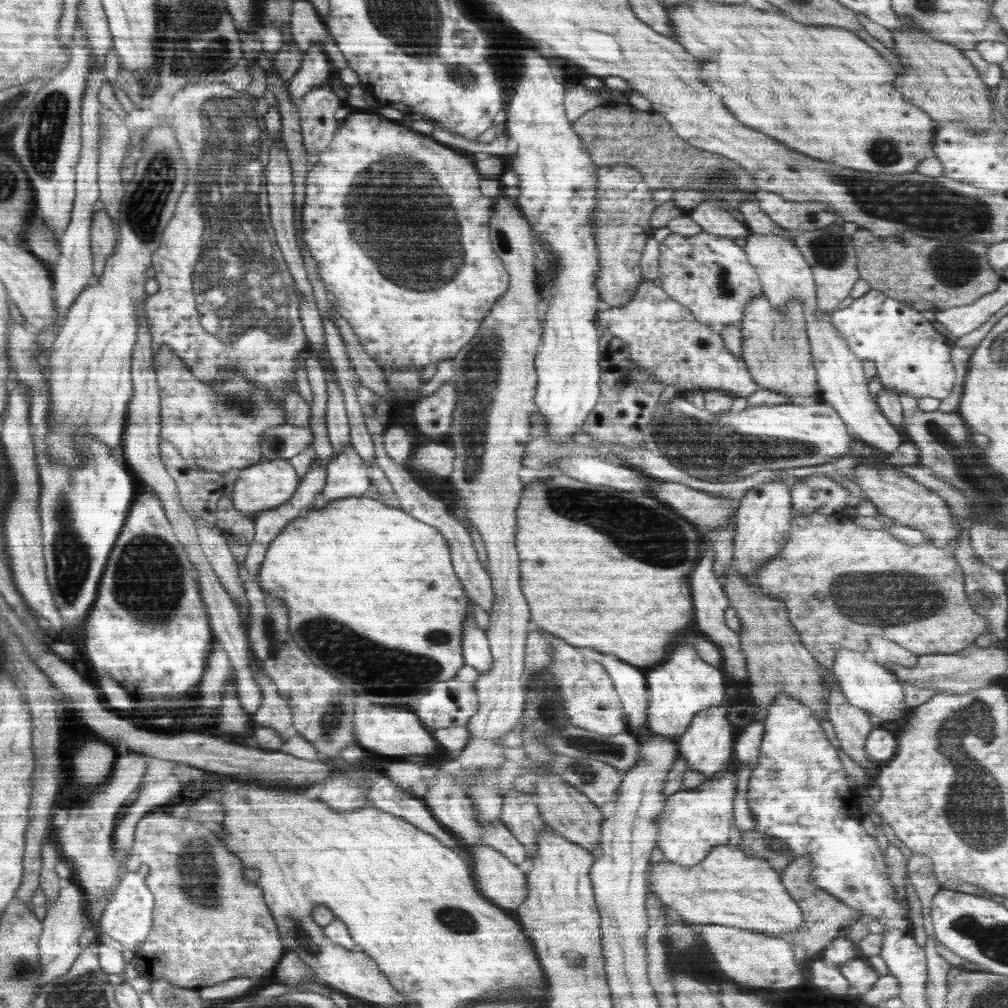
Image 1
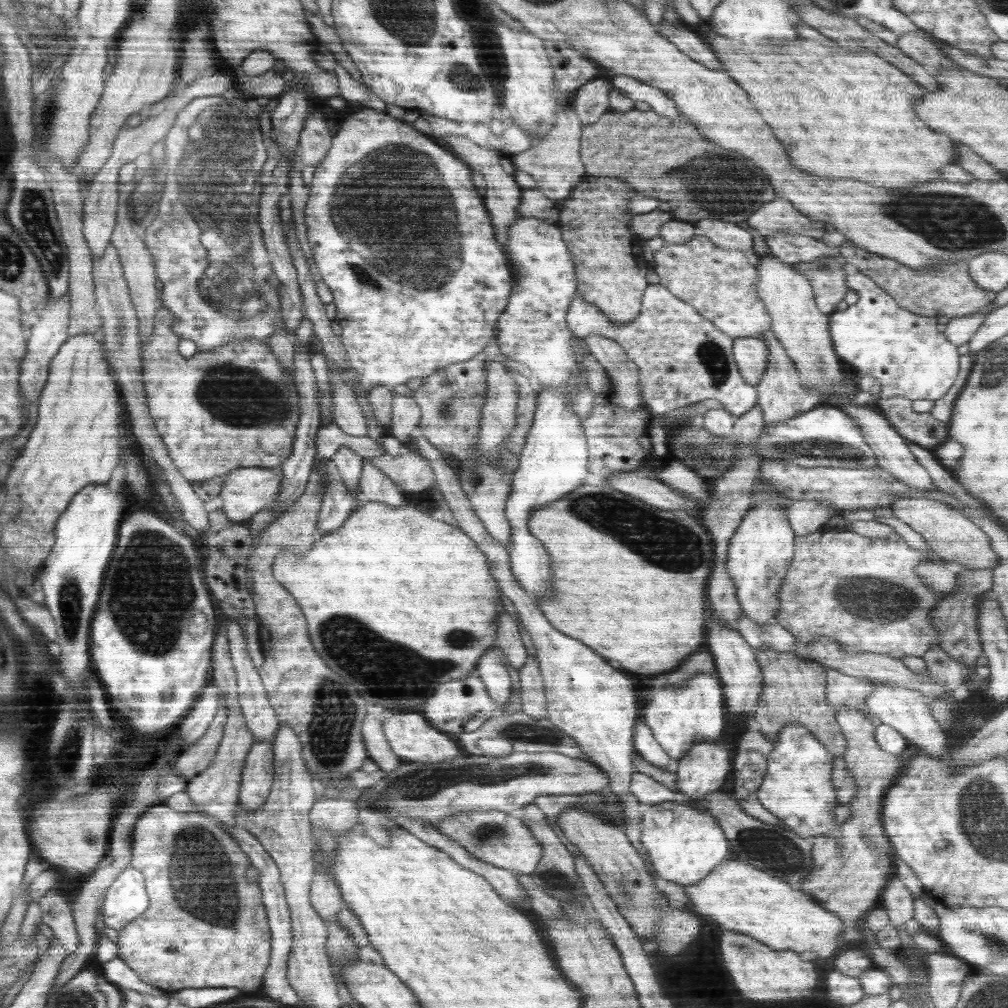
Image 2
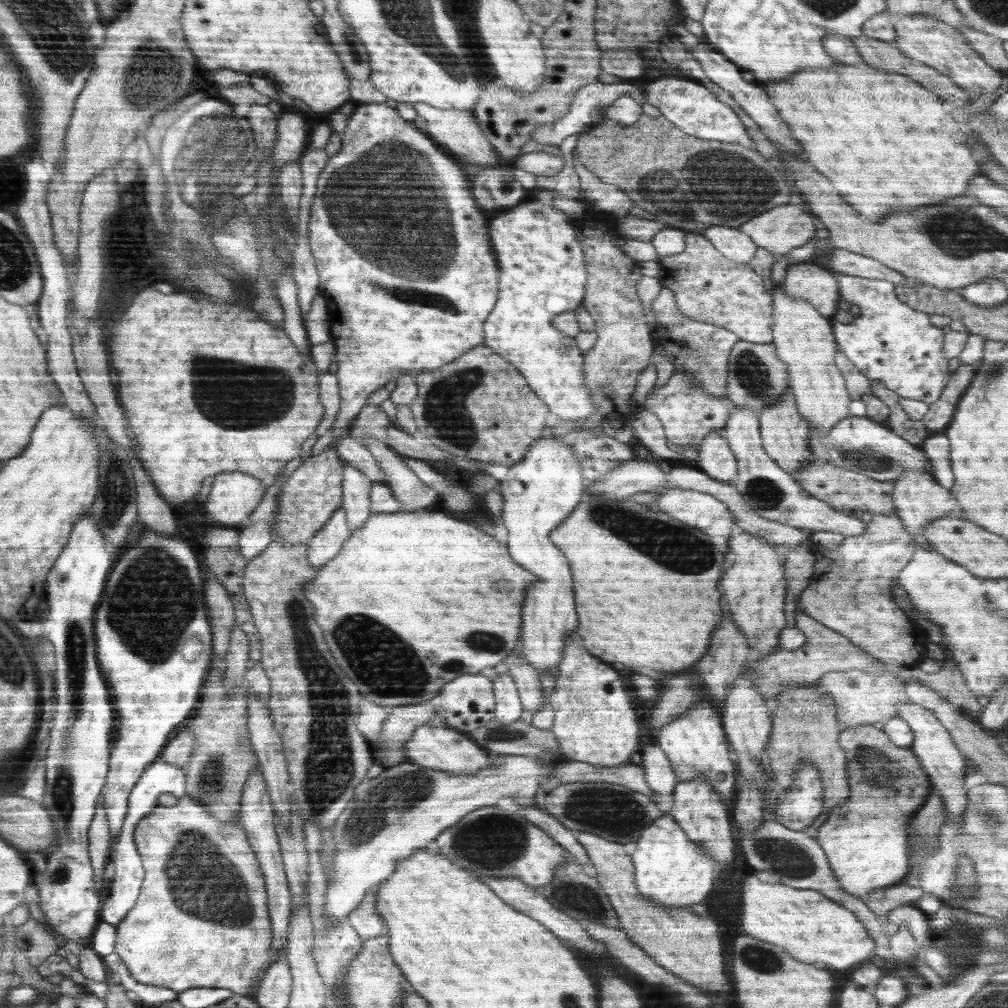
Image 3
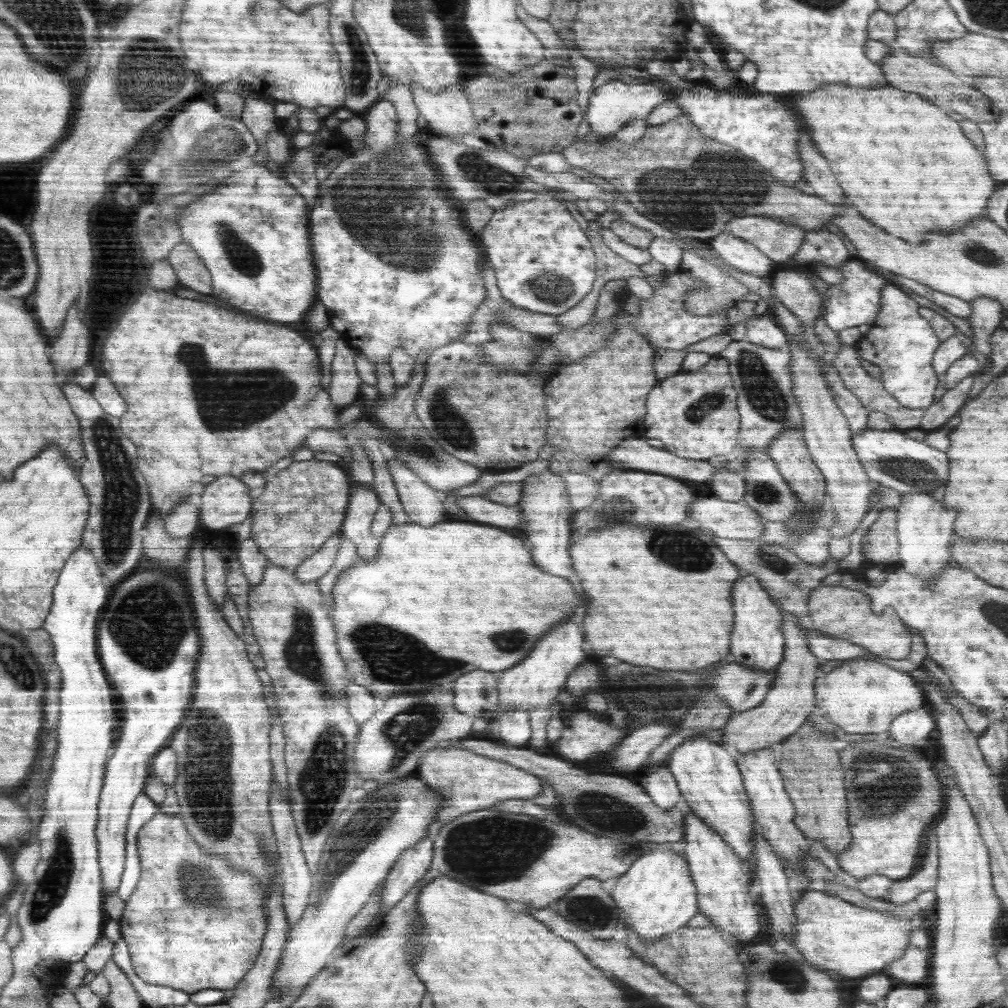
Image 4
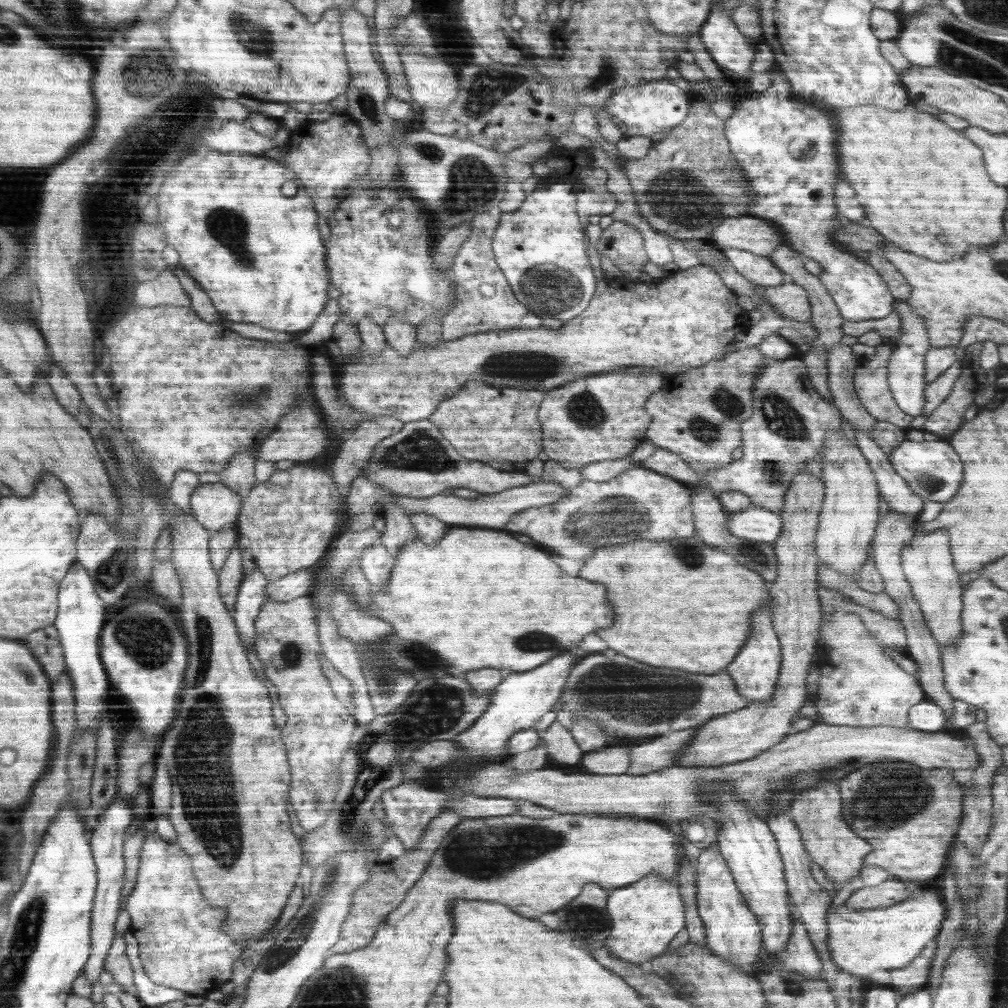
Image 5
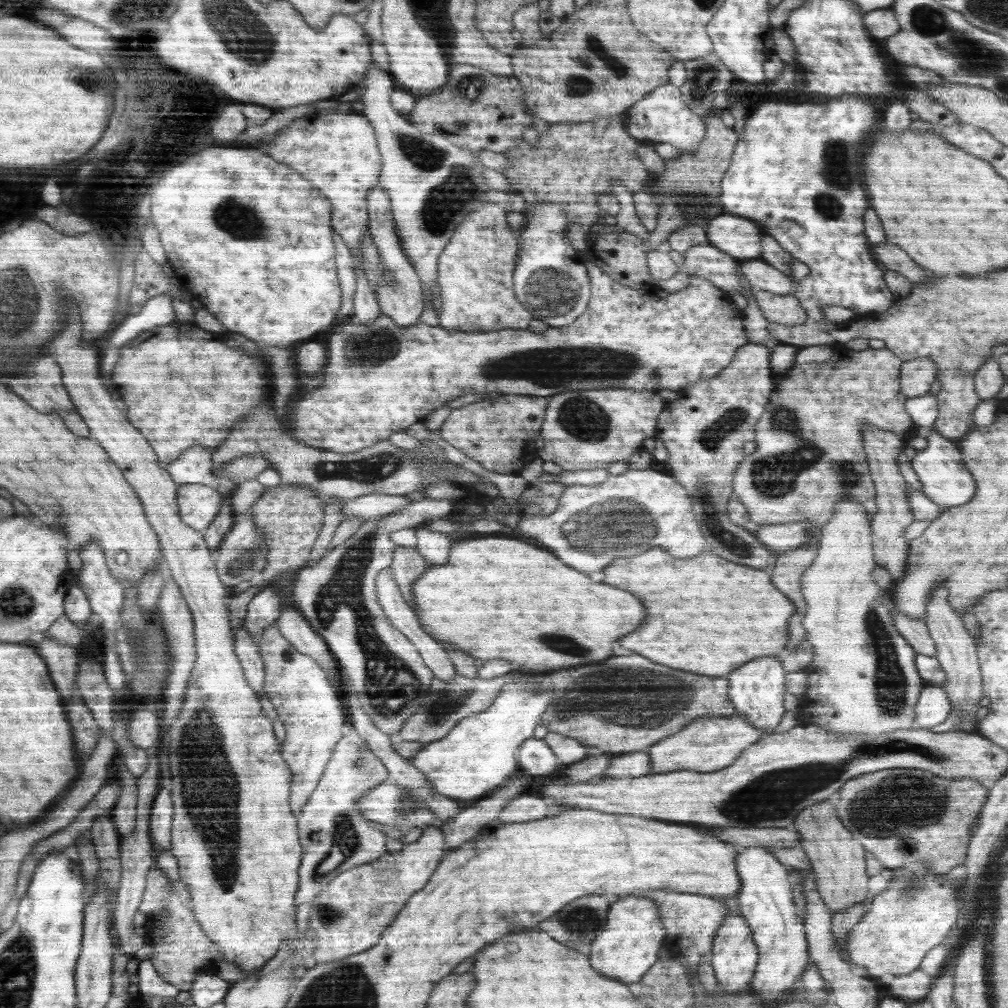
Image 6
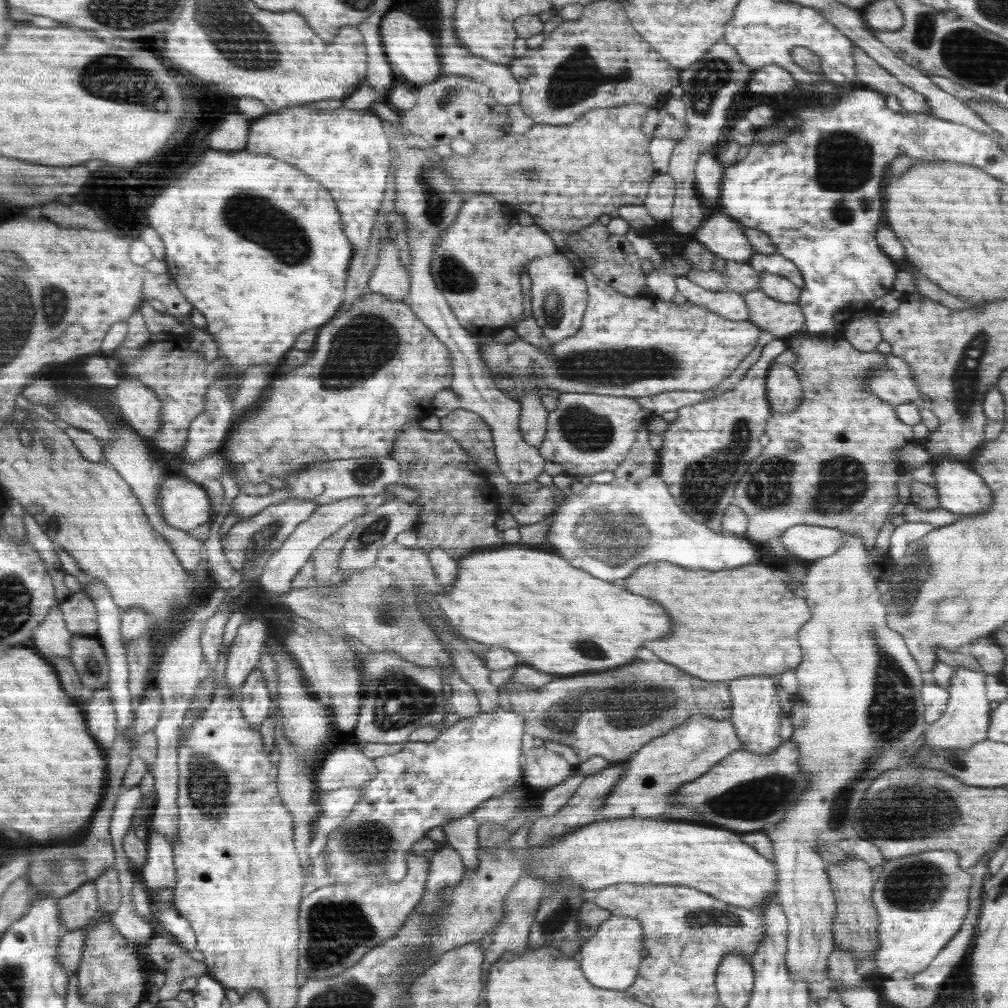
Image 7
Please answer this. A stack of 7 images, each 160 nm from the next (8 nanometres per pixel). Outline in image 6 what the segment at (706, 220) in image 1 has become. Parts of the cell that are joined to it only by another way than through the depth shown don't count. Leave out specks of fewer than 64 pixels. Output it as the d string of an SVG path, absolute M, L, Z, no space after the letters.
M760 258L739 260L738 266L755 290L767 290L779 295L793 293L792 279Z

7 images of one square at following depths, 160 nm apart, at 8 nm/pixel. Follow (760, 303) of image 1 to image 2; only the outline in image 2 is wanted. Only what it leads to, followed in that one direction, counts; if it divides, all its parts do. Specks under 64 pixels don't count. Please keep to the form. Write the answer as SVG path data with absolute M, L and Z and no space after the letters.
M768 329L761 334L761 339L766 343L767 359L765 373L761 376L757 390L757 405L762 409L764 425L776 424L786 419L791 419L795 414L812 410L818 406L818 394L807 389L801 381L798 369L784 350L781 342L775 337L774 331Z

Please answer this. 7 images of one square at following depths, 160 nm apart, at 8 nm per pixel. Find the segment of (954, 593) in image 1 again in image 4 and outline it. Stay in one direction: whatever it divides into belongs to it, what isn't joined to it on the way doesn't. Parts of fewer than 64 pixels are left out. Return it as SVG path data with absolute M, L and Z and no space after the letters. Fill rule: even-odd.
M885 508L871 524L863 536L861 546L862 568L880 568L890 571L900 567L899 540L896 526L897 512L895 508ZM819 586L811 590L806 601L809 623L832 637L869 650L876 657L902 660L910 654L912 634L890 606L880 612L872 610L872 600L864 591L845 586Z

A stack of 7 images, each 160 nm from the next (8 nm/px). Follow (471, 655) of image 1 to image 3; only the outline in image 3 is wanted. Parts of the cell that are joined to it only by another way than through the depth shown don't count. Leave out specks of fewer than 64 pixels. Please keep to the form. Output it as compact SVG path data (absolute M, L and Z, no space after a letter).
M498 674L494 680L493 693L495 696L495 718L503 725L512 724L520 719L522 703L515 682L506 674Z

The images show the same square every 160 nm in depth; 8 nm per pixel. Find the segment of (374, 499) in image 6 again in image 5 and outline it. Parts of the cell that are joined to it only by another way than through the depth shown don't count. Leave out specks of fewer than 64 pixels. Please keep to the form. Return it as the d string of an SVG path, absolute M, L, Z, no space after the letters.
M536 481L524 486L517 486L490 495L482 495L476 500L466 500L465 498L444 495L410 498L409 496L396 495L393 501L402 505L402 508L410 515L412 513L426 513L435 516L438 520L451 526L482 527L484 529L504 529L507 522L519 512L532 507L540 507L558 502L563 496L567 496L566 490L559 482Z

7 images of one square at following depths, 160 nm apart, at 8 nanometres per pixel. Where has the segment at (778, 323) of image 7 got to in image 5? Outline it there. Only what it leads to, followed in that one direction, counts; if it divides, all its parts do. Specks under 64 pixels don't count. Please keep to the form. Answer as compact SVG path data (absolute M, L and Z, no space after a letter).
M784 282L778 286L765 287L770 306L786 318L800 322L811 320L811 304L808 293L799 284Z

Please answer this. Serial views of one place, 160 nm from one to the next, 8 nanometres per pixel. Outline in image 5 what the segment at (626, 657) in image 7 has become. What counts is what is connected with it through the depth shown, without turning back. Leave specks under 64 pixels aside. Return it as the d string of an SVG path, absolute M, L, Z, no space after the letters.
M451 526L448 527L446 534L440 542L436 544L426 543L418 539L411 540L409 543L401 546L394 559L394 568L390 573L386 590L378 589L374 592L372 587L372 617L382 618L384 622L390 622L394 628L394 634L389 636L381 646L381 655L392 663L396 671L405 671L413 674L419 683L426 676L444 677L457 676L469 671L486 669L487 667L502 669L506 672L526 672L546 664L558 654L570 649L578 650L578 645L586 634L592 634L598 628L608 628L614 620L614 610L606 600L606 588L596 582L588 582L584 578L574 578L566 576L542 550L536 550L528 544L518 542L510 532L494 532L494 529L484 529L482 527L470 526Z

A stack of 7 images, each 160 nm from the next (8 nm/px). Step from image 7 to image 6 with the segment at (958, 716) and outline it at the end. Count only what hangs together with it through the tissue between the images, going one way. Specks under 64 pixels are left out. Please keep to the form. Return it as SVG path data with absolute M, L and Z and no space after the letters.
M940 585L930 594L928 606L926 606L925 626L928 628L929 636L935 642L935 649L937 650L935 658L940 662L946 675L946 680L941 685L950 699L952 709L958 709L961 712L961 722L954 729L954 732L976 733L979 723L976 719L977 704L983 697L977 648L960 616L956 616L954 608L948 604L947 586Z

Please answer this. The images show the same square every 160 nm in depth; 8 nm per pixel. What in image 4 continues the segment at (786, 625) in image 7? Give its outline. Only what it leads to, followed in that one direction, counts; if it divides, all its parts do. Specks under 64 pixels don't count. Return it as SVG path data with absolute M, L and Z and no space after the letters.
M612 524L612 526L602 527L598 532L587 532L583 535L582 540L573 540L571 542L569 554L574 554L574 570L578 570L578 578L582 582L584 594L590 600L586 614L582 618L584 622L584 630L586 630L586 642L590 644L591 653L601 658L618 658L636 666L652 666L652 668L660 668L660 670L700 670L704 666L714 666L718 660L730 657L730 645L732 636L732 626L734 626L734 610L730 604L730 596L732 592L732 582L738 578L748 575L746 569L738 570L734 564L722 550L718 549L716 543L711 537L710 531L702 531L700 529L690 530L683 525L662 525L656 528L644 528L644 526L634 526L634 524Z

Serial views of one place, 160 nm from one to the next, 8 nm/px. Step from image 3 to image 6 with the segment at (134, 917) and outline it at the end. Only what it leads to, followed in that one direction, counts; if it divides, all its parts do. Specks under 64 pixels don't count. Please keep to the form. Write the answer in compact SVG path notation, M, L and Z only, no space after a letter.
M157 861L146 873L145 891L138 910L146 916L147 930L144 939L151 942L152 954L149 960L159 972L160 978L173 984L180 991L193 988L198 970L211 972L215 970L217 962L223 961L223 954L219 948L207 937L195 918L191 892L182 880L168 882L162 865Z

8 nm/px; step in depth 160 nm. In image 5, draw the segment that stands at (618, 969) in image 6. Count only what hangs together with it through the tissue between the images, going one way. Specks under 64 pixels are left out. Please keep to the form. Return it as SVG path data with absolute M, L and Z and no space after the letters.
M648 874L648 878L637 883L615 888L607 898L612 928L604 947L626 962L647 967L648 962L664 953L666 946L684 928L685 909L679 884L662 880L656 874Z

